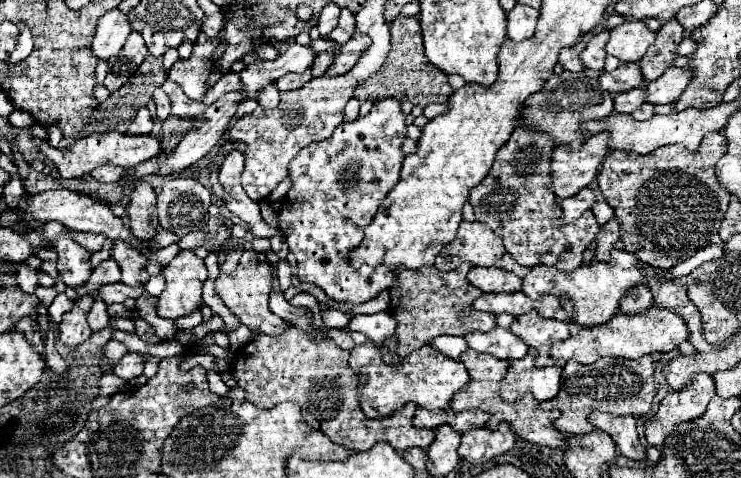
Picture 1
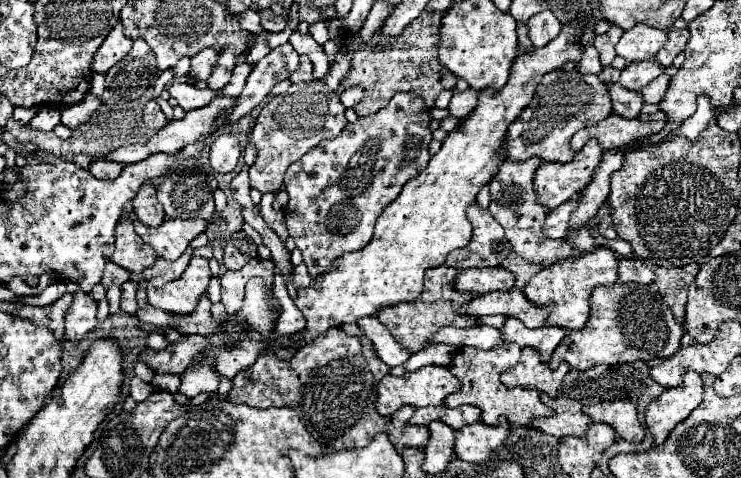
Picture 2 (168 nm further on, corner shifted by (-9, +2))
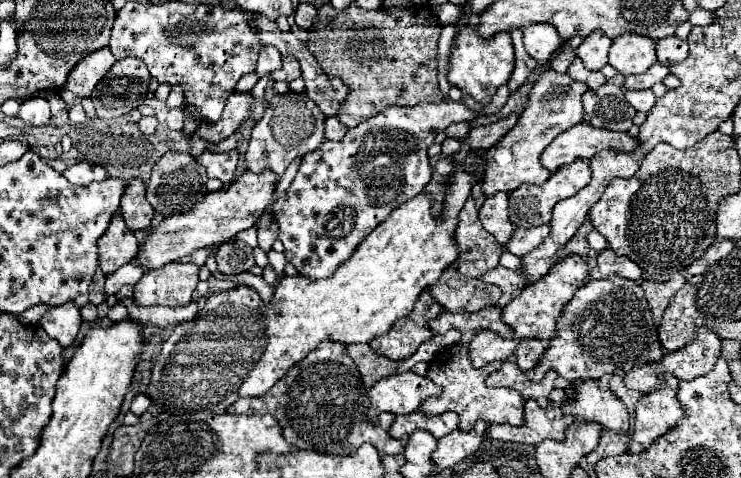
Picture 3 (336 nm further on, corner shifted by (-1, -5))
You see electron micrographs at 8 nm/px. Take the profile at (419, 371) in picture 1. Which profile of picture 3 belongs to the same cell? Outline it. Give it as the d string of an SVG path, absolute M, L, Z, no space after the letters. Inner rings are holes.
M403 372L395 376L381 378L377 384L371 386L371 420L381 412L393 414L411 414L417 412L425 398L439 396L441 388L433 384L427 376L417 376L413 372Z

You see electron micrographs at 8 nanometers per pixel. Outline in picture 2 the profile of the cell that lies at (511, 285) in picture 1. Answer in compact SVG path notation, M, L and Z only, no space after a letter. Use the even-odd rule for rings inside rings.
M503 267L465 269L455 277L455 289L469 295L485 295L491 291L511 291L515 285L513 273Z

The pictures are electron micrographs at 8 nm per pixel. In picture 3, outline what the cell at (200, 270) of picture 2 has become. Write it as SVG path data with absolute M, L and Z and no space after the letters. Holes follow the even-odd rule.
M173 262L161 270L149 270L135 284L137 306L169 306L179 308L191 302L191 296L199 282L197 264Z

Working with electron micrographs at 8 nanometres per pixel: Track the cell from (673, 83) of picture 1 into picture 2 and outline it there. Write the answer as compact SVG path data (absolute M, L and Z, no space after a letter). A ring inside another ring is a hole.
M663 73L663 75L659 75L657 79L653 79L649 85L645 85L645 87L641 89L643 101L645 101L645 103L659 103L659 101L663 99L667 87L669 87L669 75Z

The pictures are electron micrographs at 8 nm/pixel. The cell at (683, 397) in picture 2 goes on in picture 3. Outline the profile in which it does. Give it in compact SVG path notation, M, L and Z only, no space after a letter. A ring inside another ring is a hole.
M667 374L661 388L643 394L643 398L635 406L635 430L629 442L631 454L645 452L653 440L675 428L683 416L685 408L677 400L677 384L679 380L673 374Z

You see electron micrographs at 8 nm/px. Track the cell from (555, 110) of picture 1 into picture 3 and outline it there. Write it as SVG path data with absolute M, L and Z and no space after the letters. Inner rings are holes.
M555 70L545 72L533 86L529 94L527 108L519 116L511 132L507 132L495 146L487 150L487 168L483 174L481 188L485 196L497 194L501 190L513 192L521 184L543 184L549 180L551 172L541 164L541 152L553 142L559 132L569 130L571 126L585 122L585 110L581 104L587 86L575 82L569 74L557 74Z

